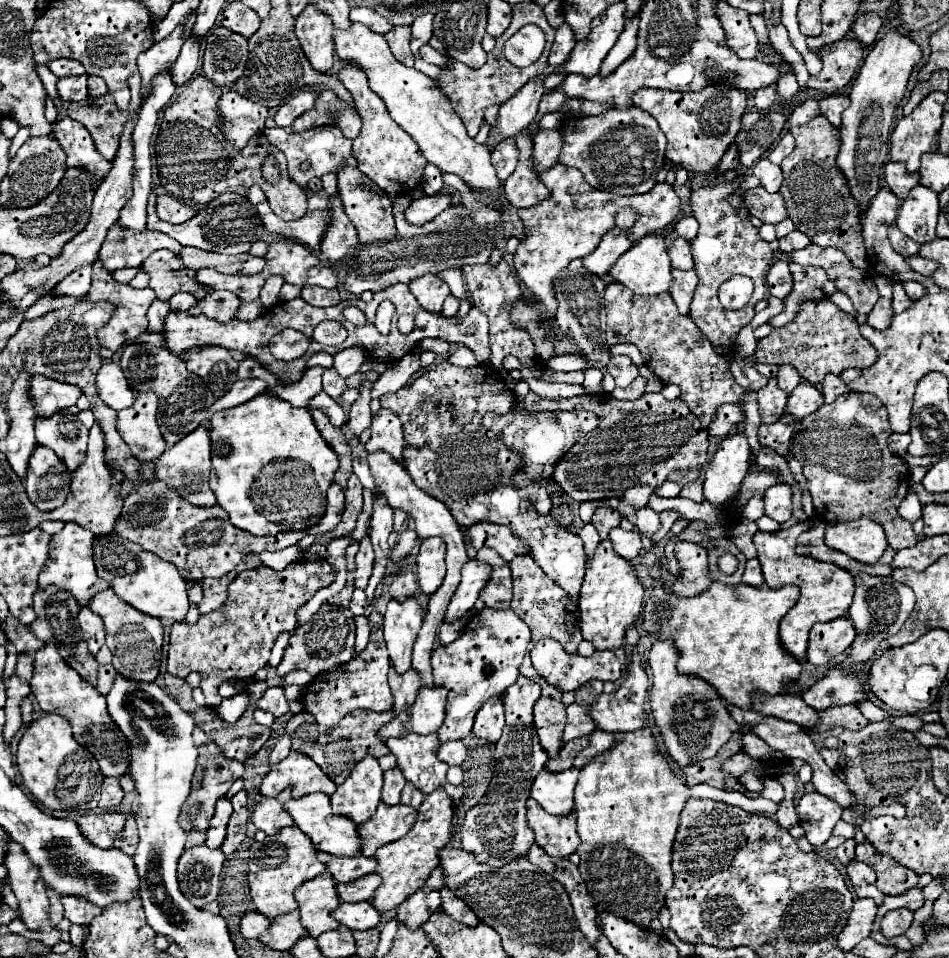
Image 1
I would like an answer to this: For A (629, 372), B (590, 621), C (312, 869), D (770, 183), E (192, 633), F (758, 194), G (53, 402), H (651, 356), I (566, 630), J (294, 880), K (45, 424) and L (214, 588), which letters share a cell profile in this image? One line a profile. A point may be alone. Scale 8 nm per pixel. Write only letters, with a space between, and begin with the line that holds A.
A
B
C J
D
E
F
G
H
I
K
L

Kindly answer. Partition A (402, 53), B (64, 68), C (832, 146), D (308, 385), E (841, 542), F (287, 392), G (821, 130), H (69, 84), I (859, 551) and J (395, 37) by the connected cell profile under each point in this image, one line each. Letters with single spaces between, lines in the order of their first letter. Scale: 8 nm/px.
A J
B
C G
D F
E I
H

